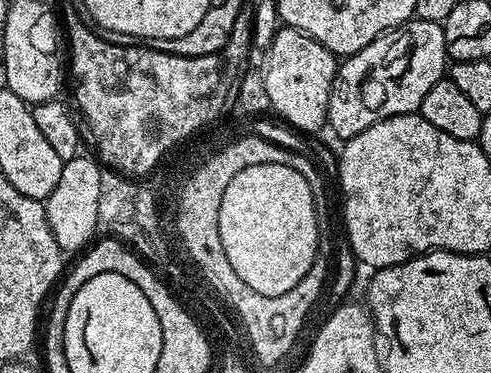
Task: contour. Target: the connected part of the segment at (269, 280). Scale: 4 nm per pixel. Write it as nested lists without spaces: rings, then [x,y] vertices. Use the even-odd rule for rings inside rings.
[[[261,164],[240,170],[236,178],[228,182],[228,190],[224,190],[224,199],[220,202],[220,242],[224,242],[224,254],[228,262],[232,262],[232,270],[236,270],[236,274],[240,274],[240,278],[244,278],[244,282],[248,282],[252,290],[256,290],[256,294],[275,296],[292,290],[292,286],[296,286],[296,282],[300,282],[300,278],[308,274],[314,257],[318,255],[317,211],[314,209],[313,194],[308,182],[304,182],[304,178],[300,178],[300,174],[296,174],[296,170],[292,170],[292,166],[287,164]]]

